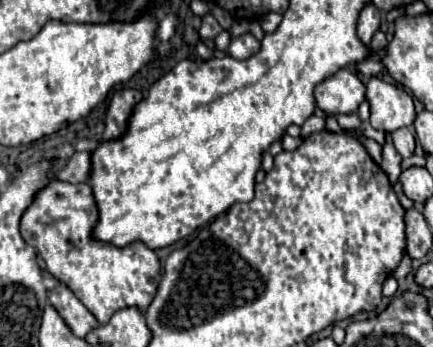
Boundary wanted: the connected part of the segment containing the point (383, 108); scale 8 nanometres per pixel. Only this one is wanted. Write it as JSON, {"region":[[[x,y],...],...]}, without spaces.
{"region":[[[371,77],[367,83],[367,101],[371,107],[371,125],[377,131],[391,133],[399,127],[411,127],[415,119],[413,99],[397,85]]]}

